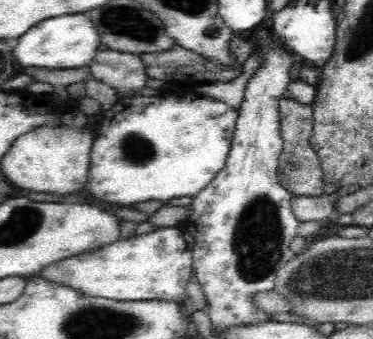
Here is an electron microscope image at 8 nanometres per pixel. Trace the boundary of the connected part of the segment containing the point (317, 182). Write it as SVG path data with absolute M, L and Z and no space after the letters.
M283 97L280 111L280 130L284 141L284 148L278 161L278 174L280 182L287 191L296 197L319 197L322 195L321 189L324 185L323 174L321 174L321 164L315 150L309 144L309 137L313 129L313 108L311 104L303 104L292 99L292 97Z

